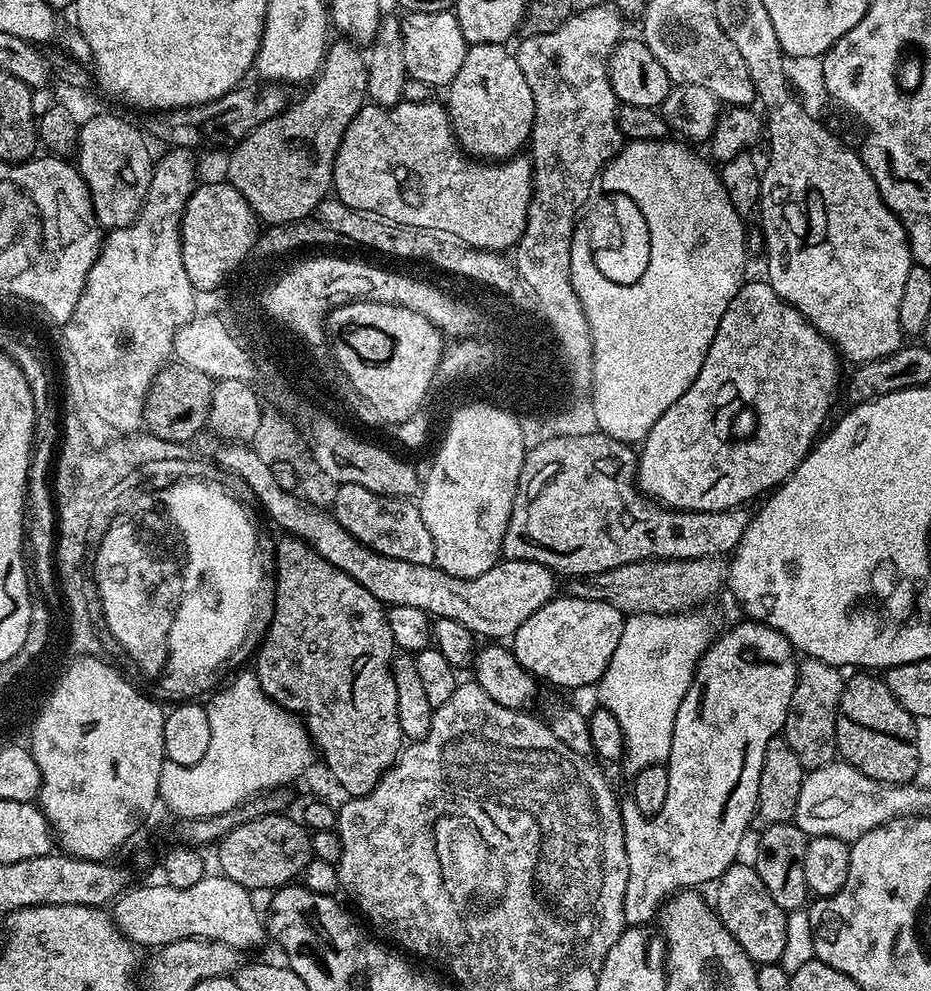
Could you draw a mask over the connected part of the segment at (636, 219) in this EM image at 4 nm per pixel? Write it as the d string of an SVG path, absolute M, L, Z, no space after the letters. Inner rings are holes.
M599 186L593 187L592 195L576 222L570 246L570 260L572 265L592 271L618 286L638 282L649 266L650 236L646 218L633 199L617 192L606 192Z

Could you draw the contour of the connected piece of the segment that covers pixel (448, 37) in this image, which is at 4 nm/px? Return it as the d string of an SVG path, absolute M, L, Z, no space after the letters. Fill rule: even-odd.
M455 11L409 12L401 19L402 54L406 54L406 70L411 79L427 84L429 89L447 89L454 82L469 50L462 26L458 26Z

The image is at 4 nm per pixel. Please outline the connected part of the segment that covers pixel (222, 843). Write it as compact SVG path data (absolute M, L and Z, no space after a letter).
M288 814L259 816L250 822L239 824L219 840L214 851L222 875L249 890L275 890L291 885L295 881L292 879L295 876L297 879L304 867L314 859L309 829L299 819L291 820Z

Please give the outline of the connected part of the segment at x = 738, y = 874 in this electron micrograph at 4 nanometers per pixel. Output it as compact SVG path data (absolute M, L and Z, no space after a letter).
M743 862L730 865L715 881L715 888L714 911L752 963L757 966L780 963L782 950L786 947L788 913L770 898L770 890L766 890L766 882L758 878L755 867Z

